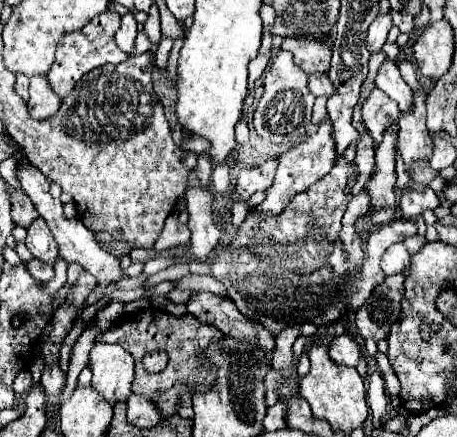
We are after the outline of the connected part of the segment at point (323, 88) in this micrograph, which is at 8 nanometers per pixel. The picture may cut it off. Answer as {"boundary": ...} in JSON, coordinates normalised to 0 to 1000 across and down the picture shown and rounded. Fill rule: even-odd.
{"boundary":[[[676,178],[676,206],[689,220],[711,220],[711,224],[724,224],[733,211],[729,188],[720,178]]]}

